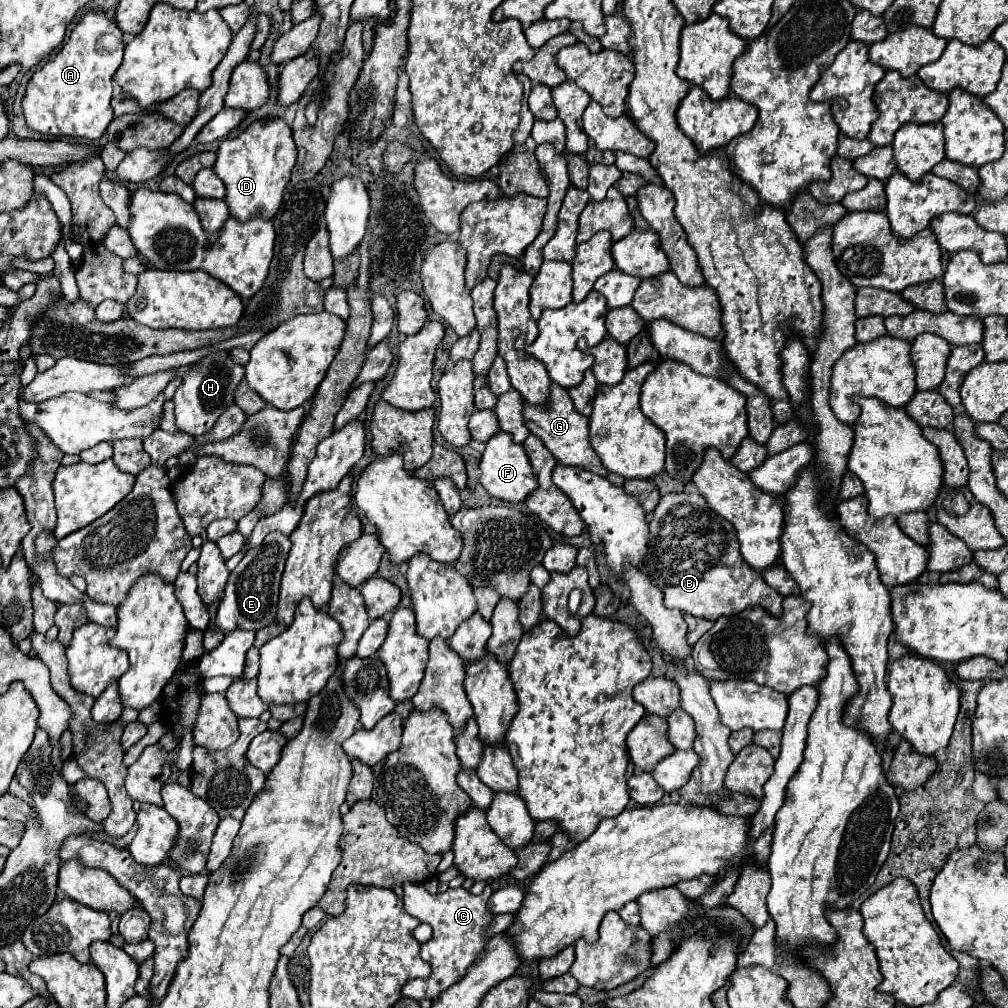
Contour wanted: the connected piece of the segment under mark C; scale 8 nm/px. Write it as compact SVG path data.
M404 883L404 911L412 917L428 923L432 927L432 939L422 945L422 959L430 963L430 977L428 979L412 979L404 985L402 995L422 1001L422 999L436 999L442 991L450 985L460 981L466 975L466 969L474 963L478 953L484 947L484 927L492 921L492 913L486 909L486 901L492 895L492 887L486 885L480 895L472 895L464 887L448 889L446 893L428 893L422 883Z

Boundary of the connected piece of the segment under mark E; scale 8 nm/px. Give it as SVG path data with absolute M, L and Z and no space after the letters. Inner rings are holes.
M274 531L264 537L264 543L260 547L246 553L246 557L238 563L238 567L228 577L228 585L224 589L224 597L216 613L214 631L220 631L224 635L234 629L258 631L276 621L280 579L288 557L288 549L290 549L290 539L284 533Z

